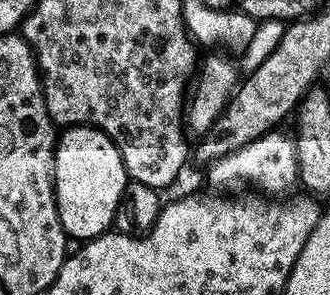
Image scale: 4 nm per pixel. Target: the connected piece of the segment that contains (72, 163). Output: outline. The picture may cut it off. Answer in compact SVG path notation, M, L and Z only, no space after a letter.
M74 127L59 136L56 145L56 204L69 238L91 241L109 234L129 184L121 151L100 130Z

